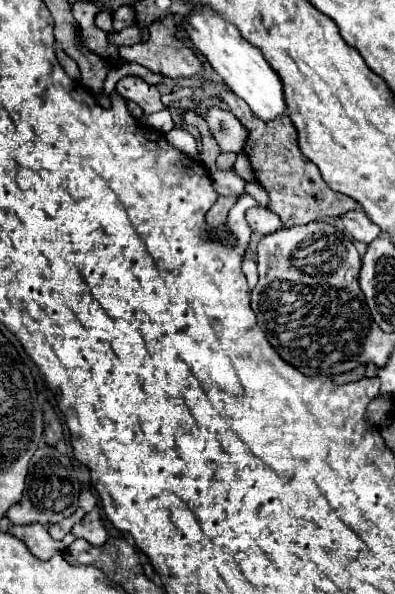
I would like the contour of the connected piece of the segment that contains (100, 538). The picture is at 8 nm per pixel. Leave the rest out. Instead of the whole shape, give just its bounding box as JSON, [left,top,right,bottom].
[70,507,108,547]

